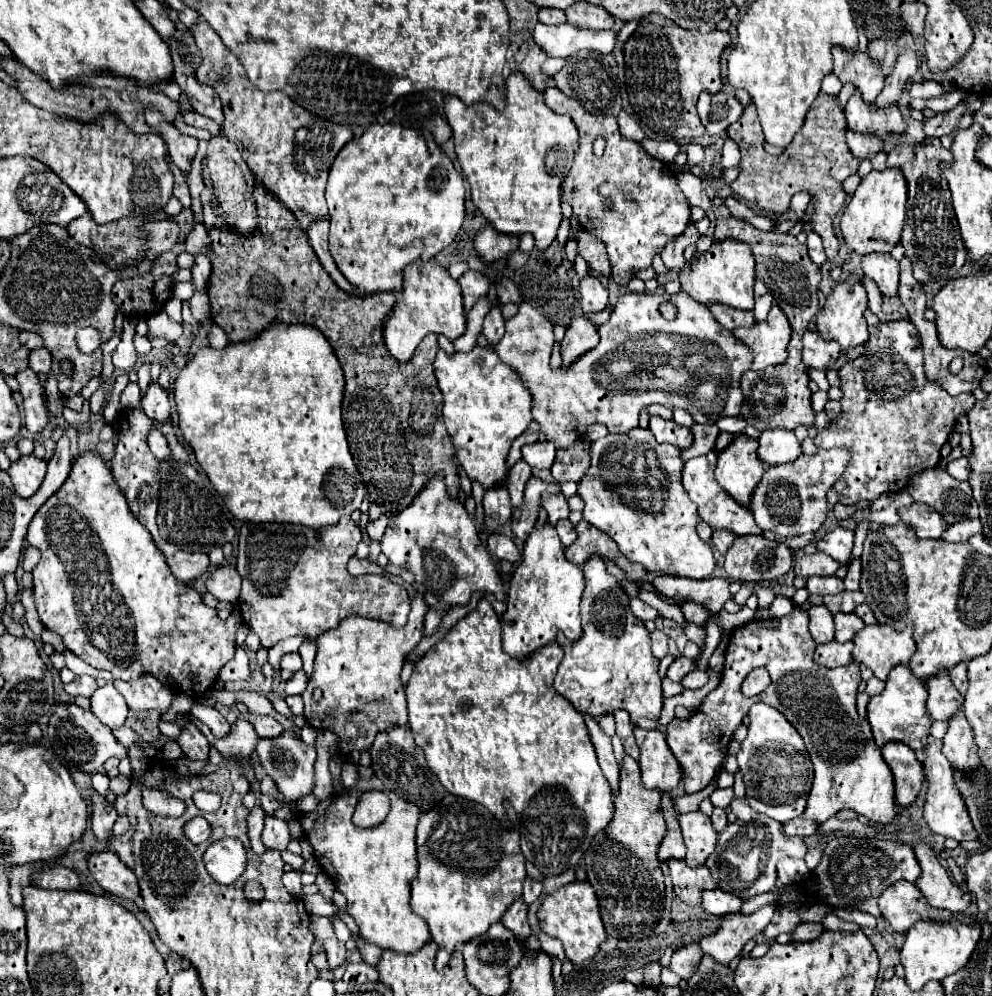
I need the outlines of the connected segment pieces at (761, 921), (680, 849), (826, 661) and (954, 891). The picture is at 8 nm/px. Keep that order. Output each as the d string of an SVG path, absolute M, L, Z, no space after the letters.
M765 906L763 910L757 910L751 916L745 916L741 912L727 914L723 916L717 932L703 938L699 946L705 954L711 954L719 964L729 966L731 960L743 950L745 942L765 930L765 926L773 918L773 912L775 906Z
M663 794L661 808L663 808L663 816L667 822L667 834L659 846L659 854L657 854L659 862L667 862L669 858L685 858L685 844L683 844L683 836L681 836L679 822L677 822L679 812L673 810L673 802L669 794Z
M827 642L827 644L817 644L815 650L815 662L827 668L837 668L837 666L845 666L853 660L851 656L853 650L853 642Z
M917 842L913 846L913 852L921 866L921 876L915 880L915 884L927 902L931 902L935 908L951 910L953 914L963 912L969 906L971 898L963 898L965 892L953 884L949 872L939 864L933 848L927 842Z

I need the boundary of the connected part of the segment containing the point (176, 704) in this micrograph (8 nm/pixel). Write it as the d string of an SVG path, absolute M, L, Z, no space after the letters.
M177 692L174 695L171 707L166 713L161 715L161 718L164 721L173 723L178 712L190 712L193 704L193 697L182 692Z

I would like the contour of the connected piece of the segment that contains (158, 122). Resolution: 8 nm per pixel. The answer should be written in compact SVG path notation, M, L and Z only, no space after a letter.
M147 106L145 110L145 120L151 128L155 128L161 138L167 144L167 152L171 156L171 160L183 170L189 172L191 170L191 160L195 158L197 152L197 138L193 136L183 136L173 122L169 122L155 106Z

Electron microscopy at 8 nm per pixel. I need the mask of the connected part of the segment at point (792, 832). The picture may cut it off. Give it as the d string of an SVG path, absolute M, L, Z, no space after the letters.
M795 818L791 822L787 822L783 826L783 832L787 836L809 836L809 834L815 834L819 828L819 824L815 820L805 820L805 818Z

